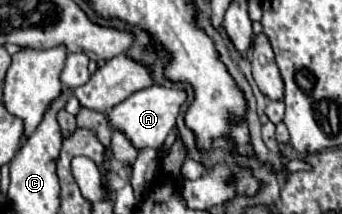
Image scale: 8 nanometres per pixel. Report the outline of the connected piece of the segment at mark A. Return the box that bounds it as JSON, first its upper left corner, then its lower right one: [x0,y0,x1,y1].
[109,85,187,149]

